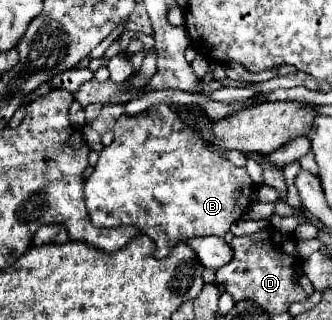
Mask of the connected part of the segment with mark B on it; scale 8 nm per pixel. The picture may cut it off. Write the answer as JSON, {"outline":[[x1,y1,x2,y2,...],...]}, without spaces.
{"outline":[[155,104,135,116,123,112,115,122,113,134,115,138,111,146,101,150,93,174,85,180,85,202,89,216,99,228,115,228,121,224,139,226,143,234,155,242,155,258,165,258,177,242,189,238,223,236,229,232,231,224,243,216,243,192,247,192,247,204,251,202,253,182,245,168,235,168,225,156,211,152,203,138,181,124,177,114,167,104]]}

